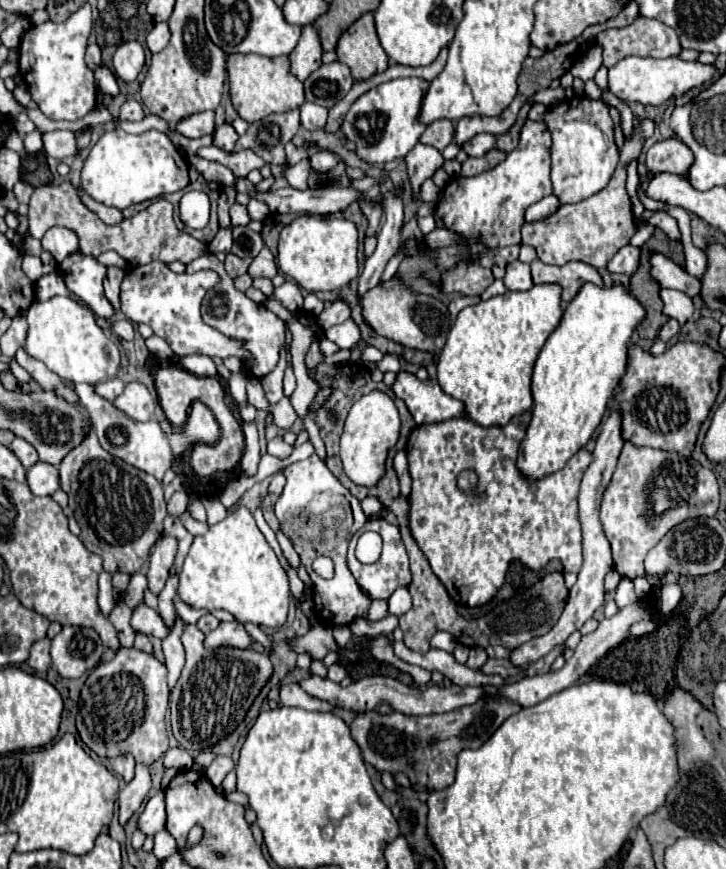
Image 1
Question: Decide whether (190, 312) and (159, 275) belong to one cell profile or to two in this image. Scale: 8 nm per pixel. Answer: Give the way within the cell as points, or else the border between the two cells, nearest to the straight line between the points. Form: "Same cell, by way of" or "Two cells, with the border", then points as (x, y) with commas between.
Same cell, by way of (184, 302), (176, 284), (165, 284)

